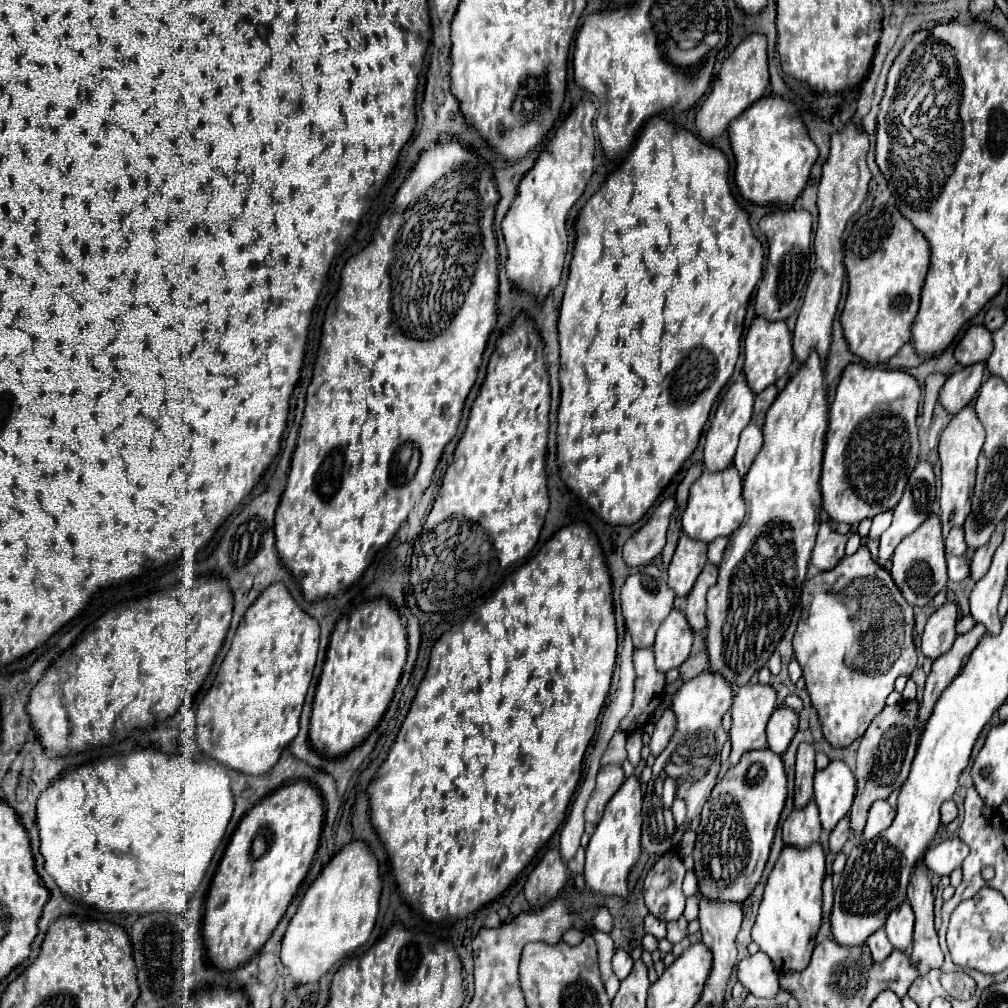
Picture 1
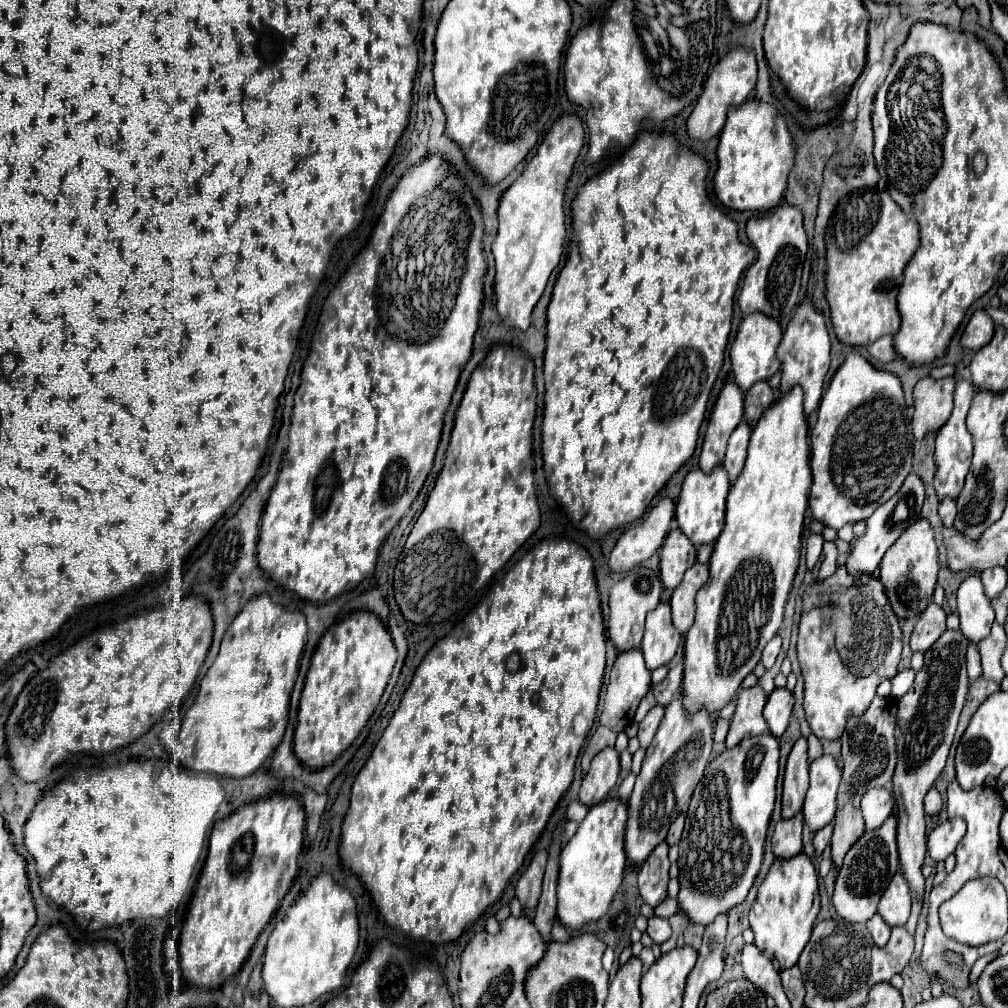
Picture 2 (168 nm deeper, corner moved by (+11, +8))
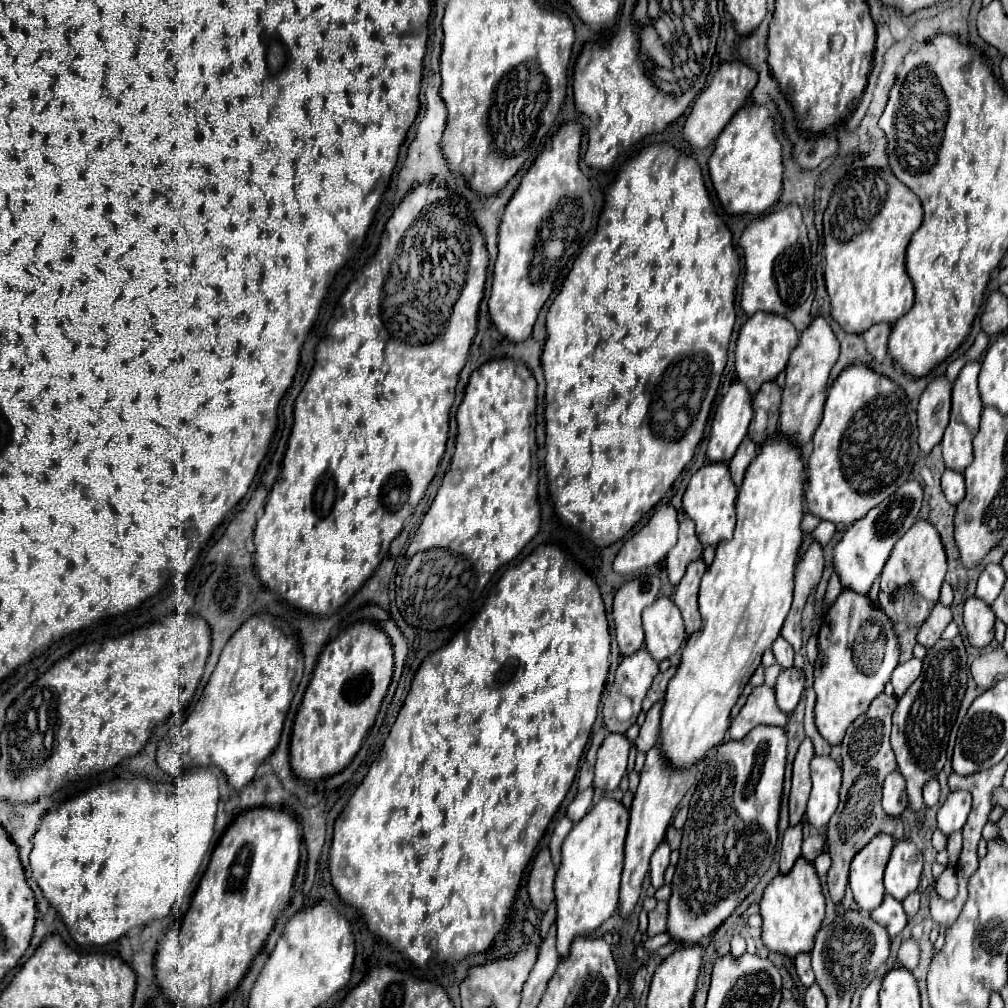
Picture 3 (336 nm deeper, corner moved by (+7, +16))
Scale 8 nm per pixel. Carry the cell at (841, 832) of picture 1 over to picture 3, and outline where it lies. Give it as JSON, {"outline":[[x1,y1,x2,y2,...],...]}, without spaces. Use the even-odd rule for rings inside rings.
{"outline":[[809,836,809,838,803,842,801,856,803,856,807,862,813,862,813,860,823,852,823,846,825,846,825,840,823,840,821,836]]}

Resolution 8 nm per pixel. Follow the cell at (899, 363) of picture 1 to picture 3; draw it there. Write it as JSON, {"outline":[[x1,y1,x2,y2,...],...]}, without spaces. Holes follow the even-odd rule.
{"outline":[[873,324,865,332,865,342,867,342,867,352,873,356,875,362,883,362,887,356,887,338,889,338,891,326,889,324]]}

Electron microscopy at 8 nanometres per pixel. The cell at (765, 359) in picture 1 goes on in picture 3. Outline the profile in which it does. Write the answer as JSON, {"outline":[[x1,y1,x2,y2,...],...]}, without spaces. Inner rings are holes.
{"outline":[[757,312,739,330,739,338,735,346,737,378,749,388,751,394,757,394,765,382,773,382,777,374,785,370,789,354,795,350,797,344,799,344,799,332,785,316]]}

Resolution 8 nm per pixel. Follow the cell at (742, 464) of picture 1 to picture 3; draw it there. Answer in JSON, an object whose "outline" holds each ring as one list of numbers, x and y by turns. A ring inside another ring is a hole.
{"outline":[[749,438,743,440,743,444,739,446,739,450,735,452,735,456,733,456,731,464,729,464,729,470,731,470,731,478,733,478,733,482,735,482,737,488,741,486,743,476,745,476,745,470,749,468,751,460,755,458,755,454,757,454,757,446]]}

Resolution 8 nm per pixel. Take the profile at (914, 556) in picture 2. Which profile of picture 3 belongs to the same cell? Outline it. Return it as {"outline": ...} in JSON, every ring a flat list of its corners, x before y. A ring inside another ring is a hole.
{"outline":[[929,522,913,524,911,530,897,540,881,572,879,606,893,624,921,626,929,618,933,606,939,602,939,590,945,572,947,572,947,556,937,530]]}

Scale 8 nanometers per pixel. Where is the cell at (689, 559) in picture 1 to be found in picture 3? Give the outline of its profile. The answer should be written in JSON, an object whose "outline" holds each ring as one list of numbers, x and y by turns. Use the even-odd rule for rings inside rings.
{"outline":[[681,518,679,522,679,542,675,548,667,554,665,568,669,574,669,582,677,586,687,570,687,564,693,560,699,560,703,554,703,544,699,542,695,534,695,524,689,518]]}

